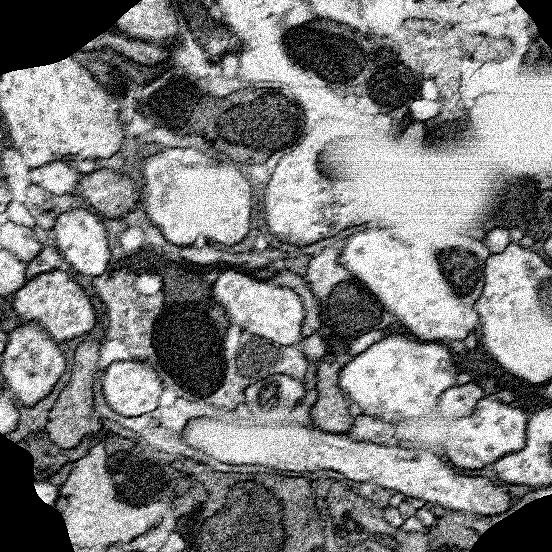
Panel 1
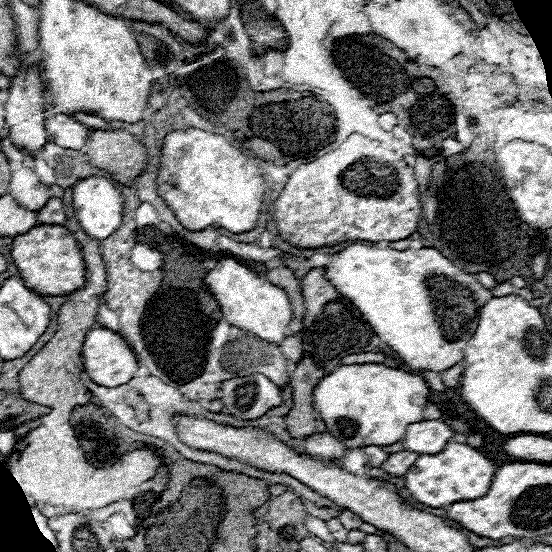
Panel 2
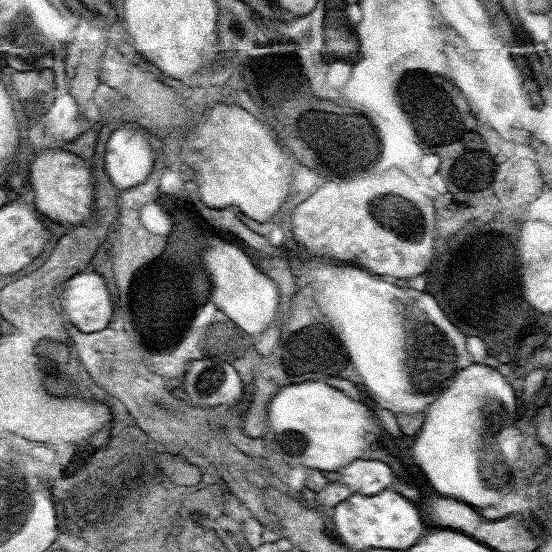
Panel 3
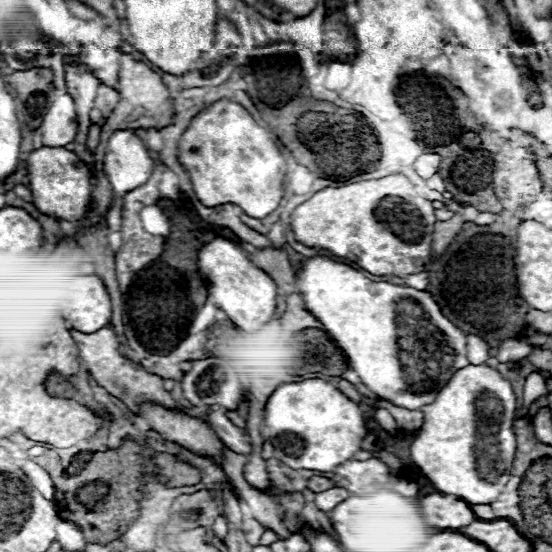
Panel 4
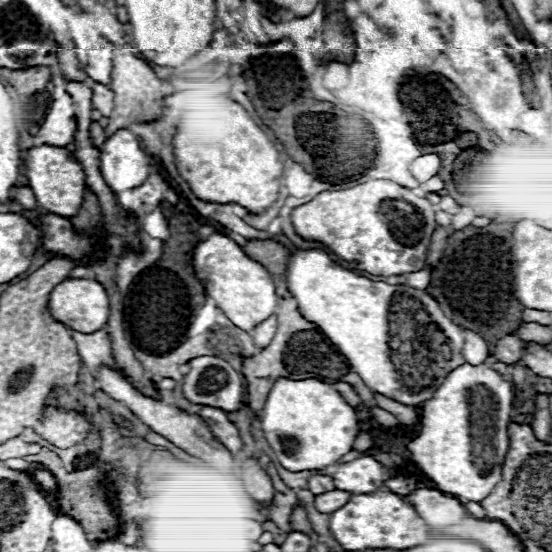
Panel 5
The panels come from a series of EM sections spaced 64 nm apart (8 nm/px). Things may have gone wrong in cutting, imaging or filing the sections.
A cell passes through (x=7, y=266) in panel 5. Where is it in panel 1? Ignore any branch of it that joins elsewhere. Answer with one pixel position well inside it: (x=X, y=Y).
(x=33, y=363)

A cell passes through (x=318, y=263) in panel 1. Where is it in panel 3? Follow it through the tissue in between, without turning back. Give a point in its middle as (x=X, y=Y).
(x=305, y=311)

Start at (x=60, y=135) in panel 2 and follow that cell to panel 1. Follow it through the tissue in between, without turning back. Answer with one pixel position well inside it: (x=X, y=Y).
(x=62, y=178)

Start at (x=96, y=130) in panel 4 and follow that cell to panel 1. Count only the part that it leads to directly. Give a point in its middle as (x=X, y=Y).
(x=49, y=259)

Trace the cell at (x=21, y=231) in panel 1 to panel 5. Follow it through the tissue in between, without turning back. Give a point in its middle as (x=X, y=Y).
(x=59, y=130)

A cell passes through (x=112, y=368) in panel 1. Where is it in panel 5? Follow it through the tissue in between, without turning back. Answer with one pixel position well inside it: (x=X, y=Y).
(x=83, y=305)

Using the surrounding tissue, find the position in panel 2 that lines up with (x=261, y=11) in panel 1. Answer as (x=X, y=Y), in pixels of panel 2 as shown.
(x=316, y=13)

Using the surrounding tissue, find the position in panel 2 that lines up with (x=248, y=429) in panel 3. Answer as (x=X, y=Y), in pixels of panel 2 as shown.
(x=297, y=430)

